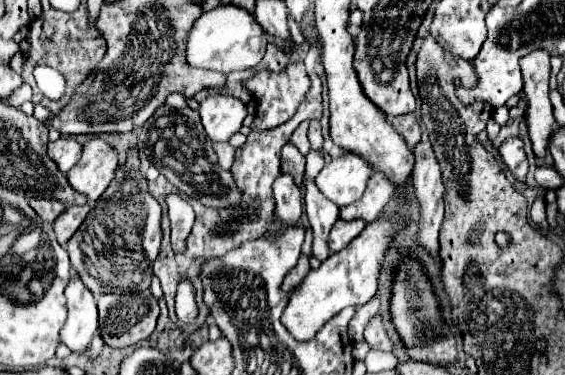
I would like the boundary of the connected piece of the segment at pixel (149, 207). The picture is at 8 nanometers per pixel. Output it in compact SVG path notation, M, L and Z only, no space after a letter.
M139 151L131 153L127 163L117 169L115 179L91 205L91 213L67 245L73 269L93 295L117 293L117 283L131 291L143 291L151 285L153 261L161 243L161 207L147 191L139 157Z

